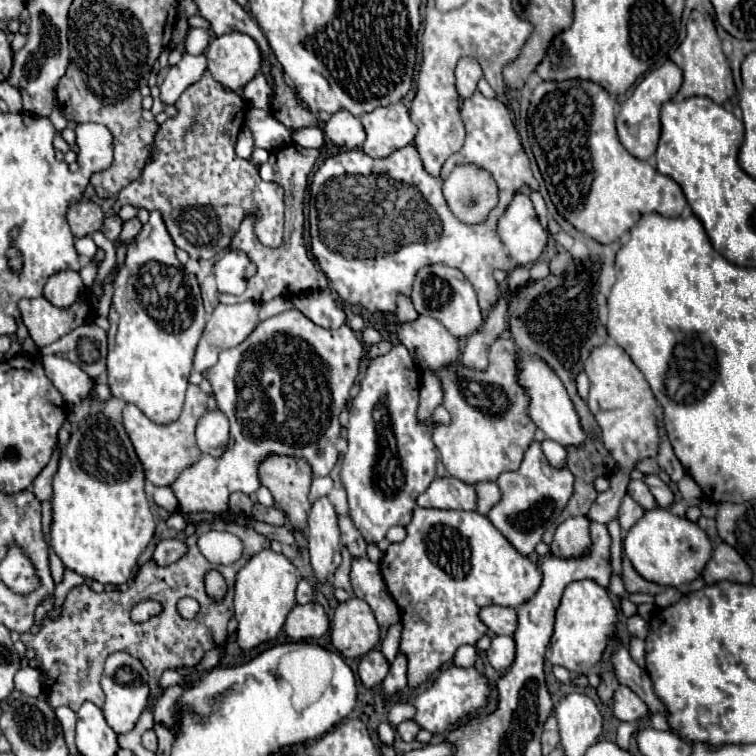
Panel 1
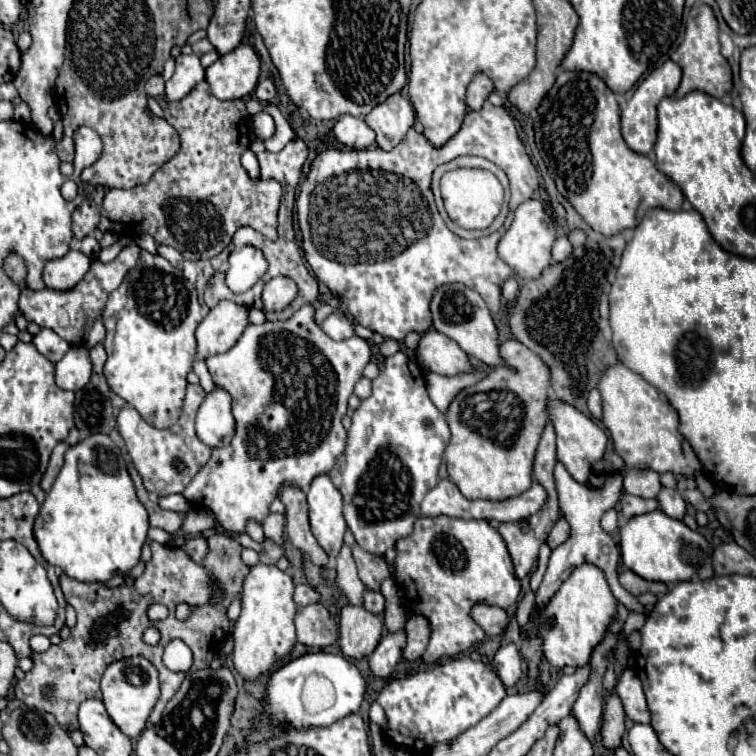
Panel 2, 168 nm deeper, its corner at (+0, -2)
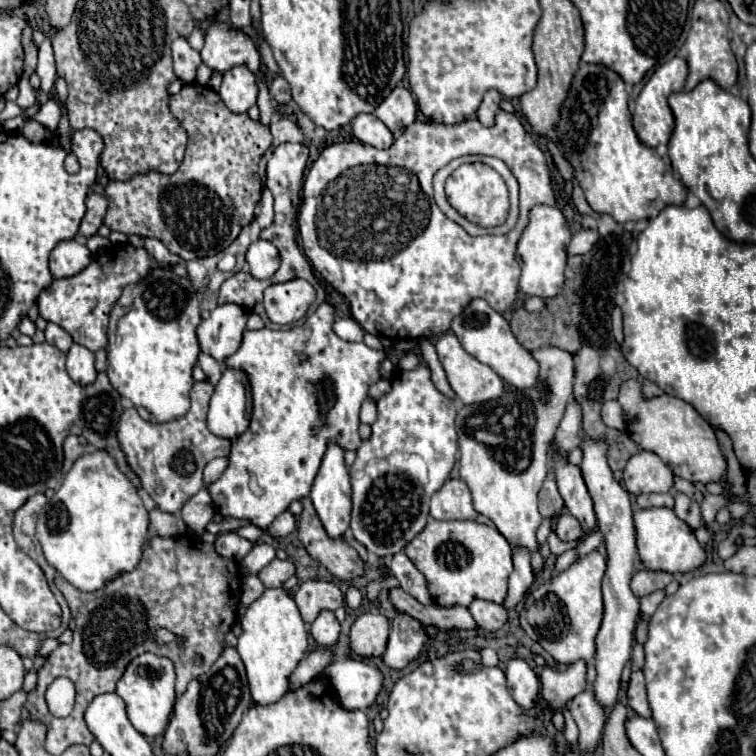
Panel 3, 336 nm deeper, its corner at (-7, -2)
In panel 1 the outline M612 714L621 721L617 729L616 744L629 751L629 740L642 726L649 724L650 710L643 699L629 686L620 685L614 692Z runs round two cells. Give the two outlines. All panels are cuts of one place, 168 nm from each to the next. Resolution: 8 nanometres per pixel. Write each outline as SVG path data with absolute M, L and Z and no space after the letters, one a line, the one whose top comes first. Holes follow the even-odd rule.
M620 685L614 692L612 714L622 722L635 722L650 716L650 710L643 699L629 686Z
M650 716L643 717L640 720L636 720L635 722L620 722L619 729L617 729L617 740L616 744L619 748L625 749L625 751L629 751L629 740L632 738L631 736L636 733L642 726L649 724Z

